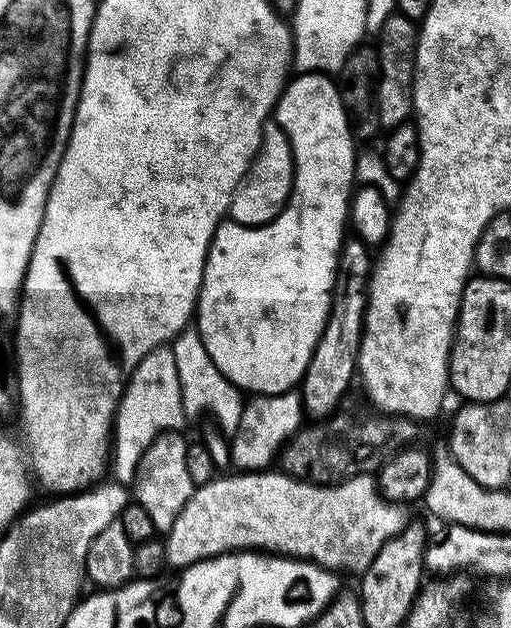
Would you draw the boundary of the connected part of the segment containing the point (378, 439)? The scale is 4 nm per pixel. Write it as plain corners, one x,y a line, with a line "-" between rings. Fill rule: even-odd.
344,401
324,422
316,426
304,425
298,433
282,447
282,469
295,478
310,480
320,484
334,484
343,481
344,478
356,478
358,474
374,475
381,471
387,462
391,462
403,450
412,445
411,442
418,436
420,428
413,418
404,417
402,414
380,413
375,406
366,401

